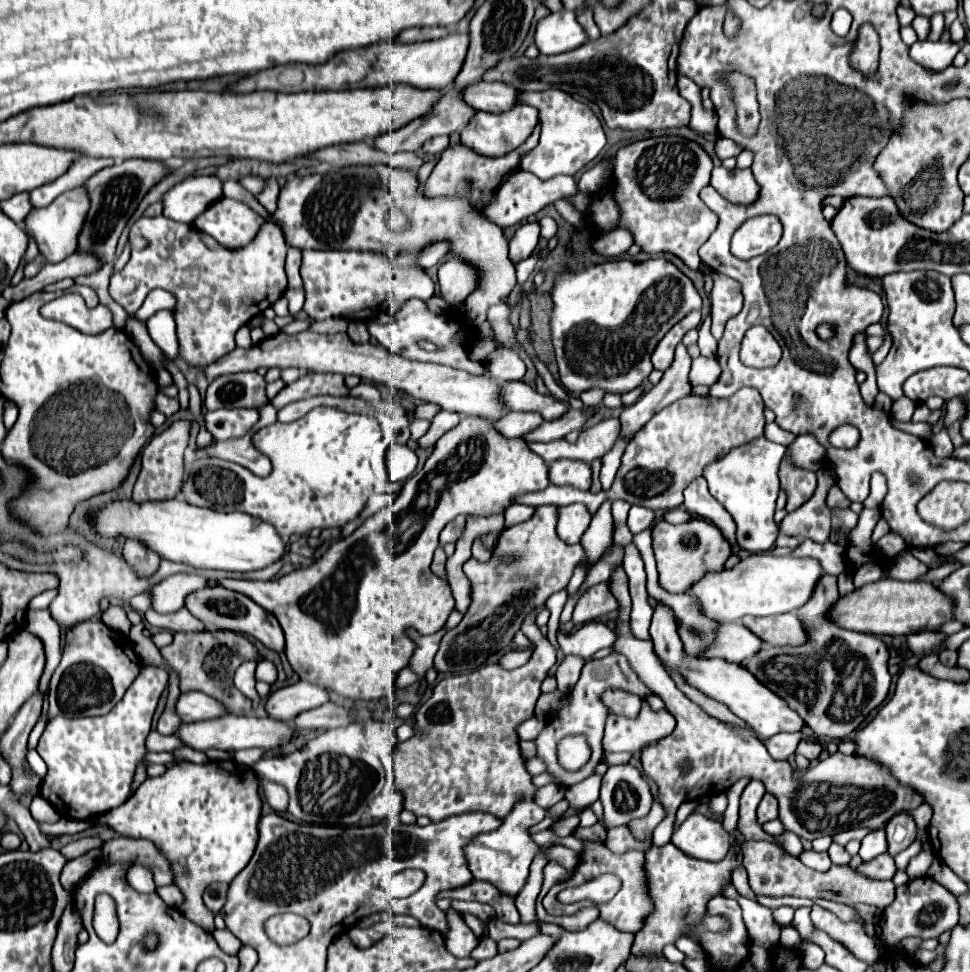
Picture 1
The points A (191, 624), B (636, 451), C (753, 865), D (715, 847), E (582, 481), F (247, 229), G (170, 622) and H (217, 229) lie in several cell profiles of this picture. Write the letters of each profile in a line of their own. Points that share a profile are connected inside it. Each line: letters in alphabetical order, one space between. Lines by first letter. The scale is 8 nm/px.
A G
B
C
D
E
F H

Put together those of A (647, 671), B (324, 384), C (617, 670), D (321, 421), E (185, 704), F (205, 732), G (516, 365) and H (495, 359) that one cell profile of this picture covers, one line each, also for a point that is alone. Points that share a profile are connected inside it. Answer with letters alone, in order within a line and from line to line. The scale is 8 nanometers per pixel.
A
B
C
D
E
F
G H

